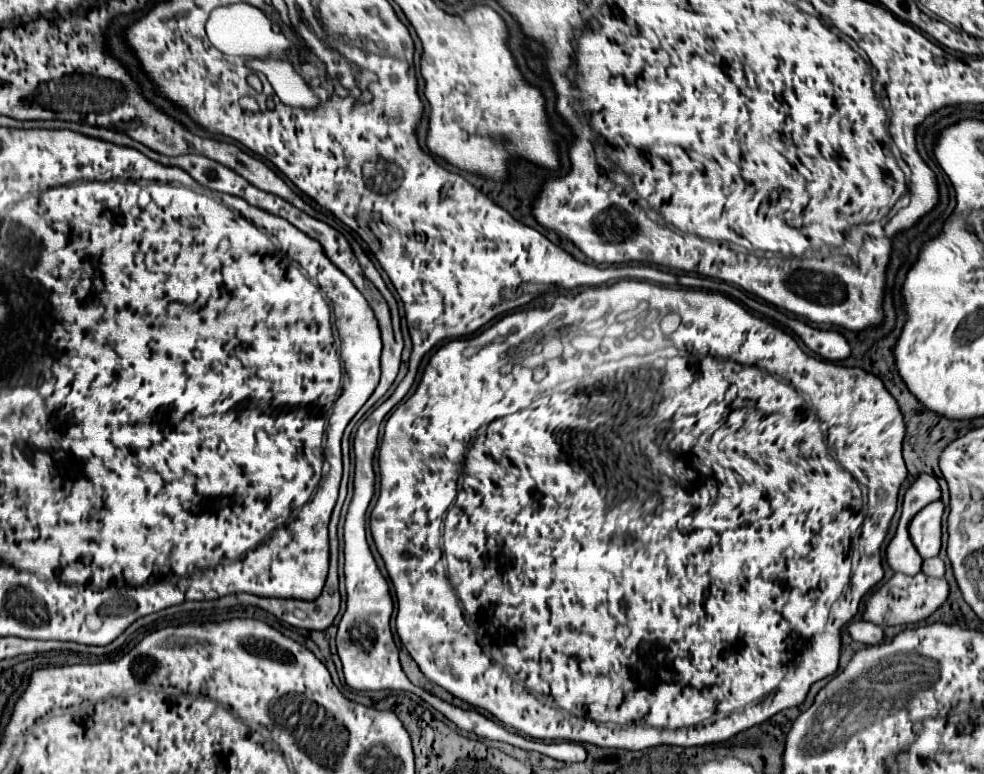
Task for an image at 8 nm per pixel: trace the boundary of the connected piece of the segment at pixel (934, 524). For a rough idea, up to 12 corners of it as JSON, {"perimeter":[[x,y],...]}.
{"perimeter":[[943,502],[915,514],[909,536],[921,558],[941,548]]}

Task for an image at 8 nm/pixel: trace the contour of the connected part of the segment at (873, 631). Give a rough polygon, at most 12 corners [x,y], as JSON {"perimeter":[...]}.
{"perimeter":[[851,622],[849,636],[861,644],[879,644],[883,630],[871,622]]}

